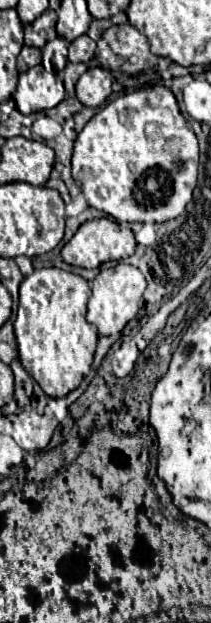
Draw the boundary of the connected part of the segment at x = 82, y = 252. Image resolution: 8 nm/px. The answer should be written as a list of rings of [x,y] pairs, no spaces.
[[[101,217],[101,219],[91,219],[87,223],[83,223],[79,227],[79,231],[71,237],[71,241],[61,249],[61,257],[69,265],[93,269],[107,261],[119,261],[119,259],[131,257],[135,251],[135,245],[137,245],[137,241],[129,227],[123,227],[109,217]]]

